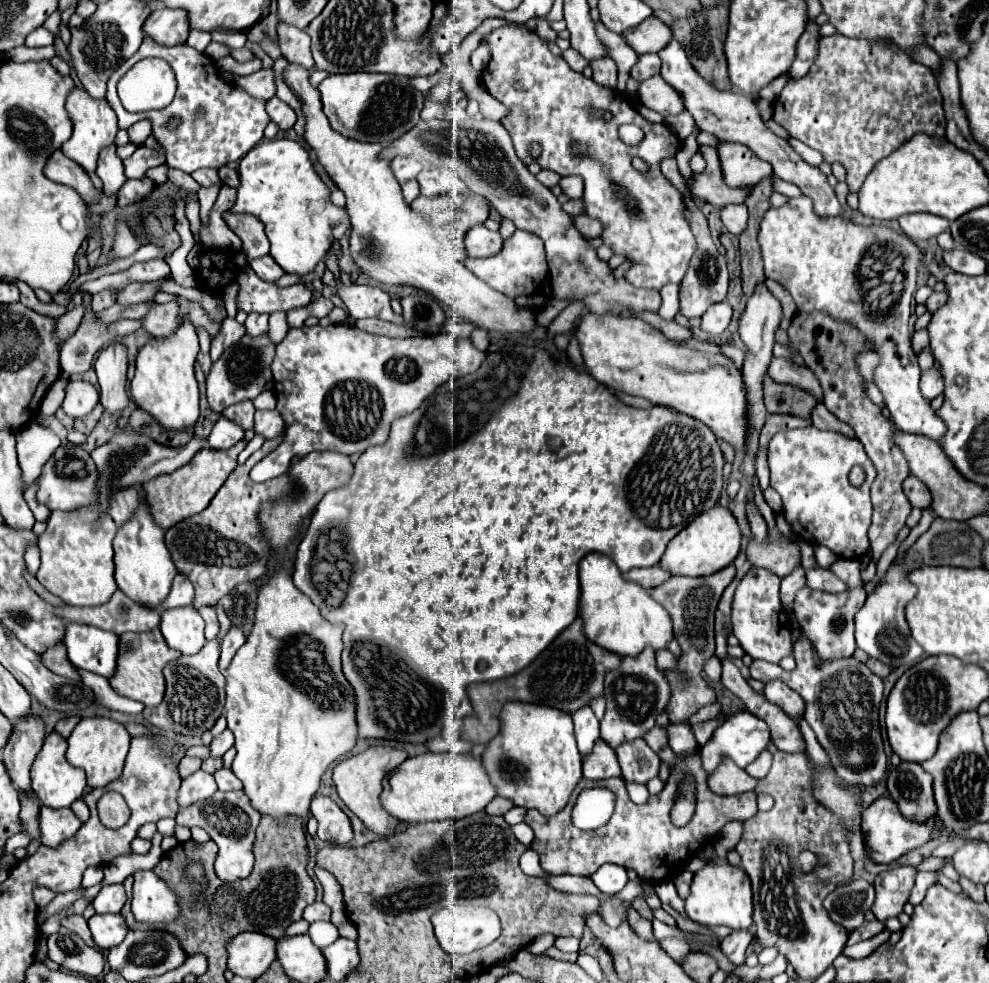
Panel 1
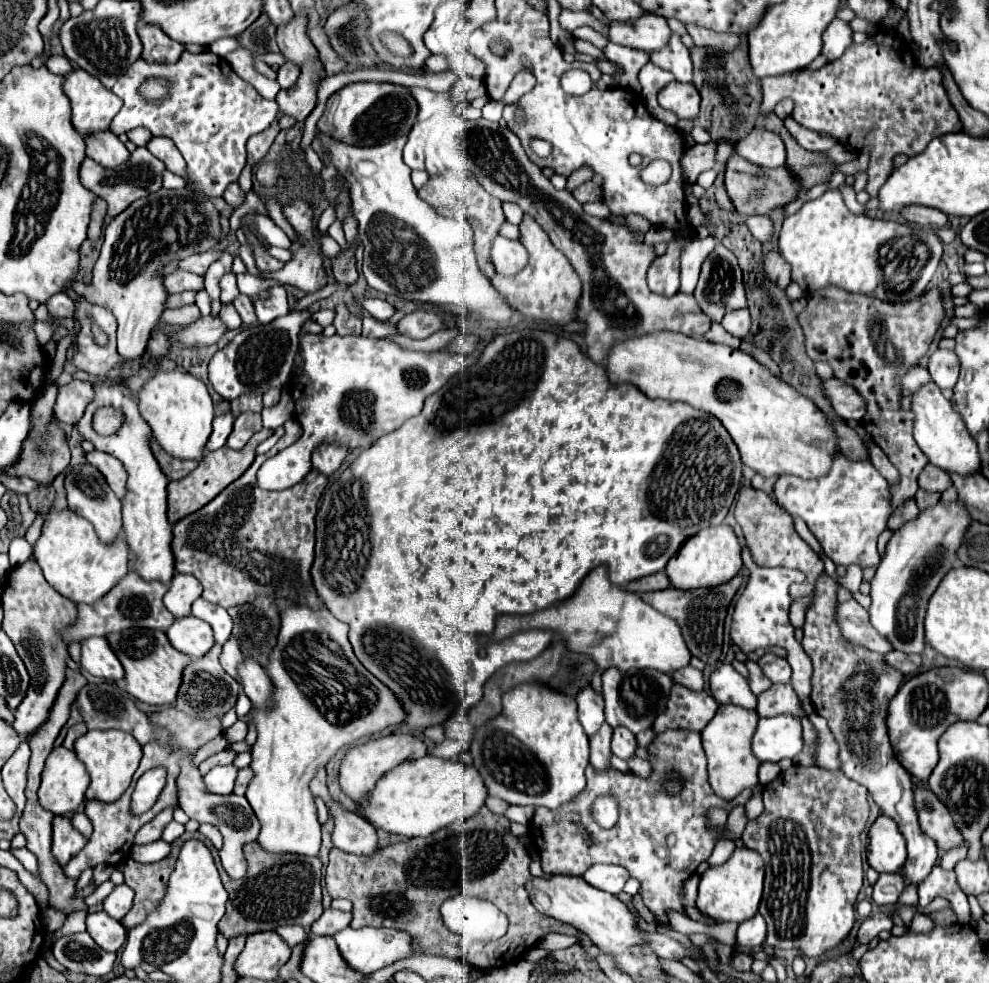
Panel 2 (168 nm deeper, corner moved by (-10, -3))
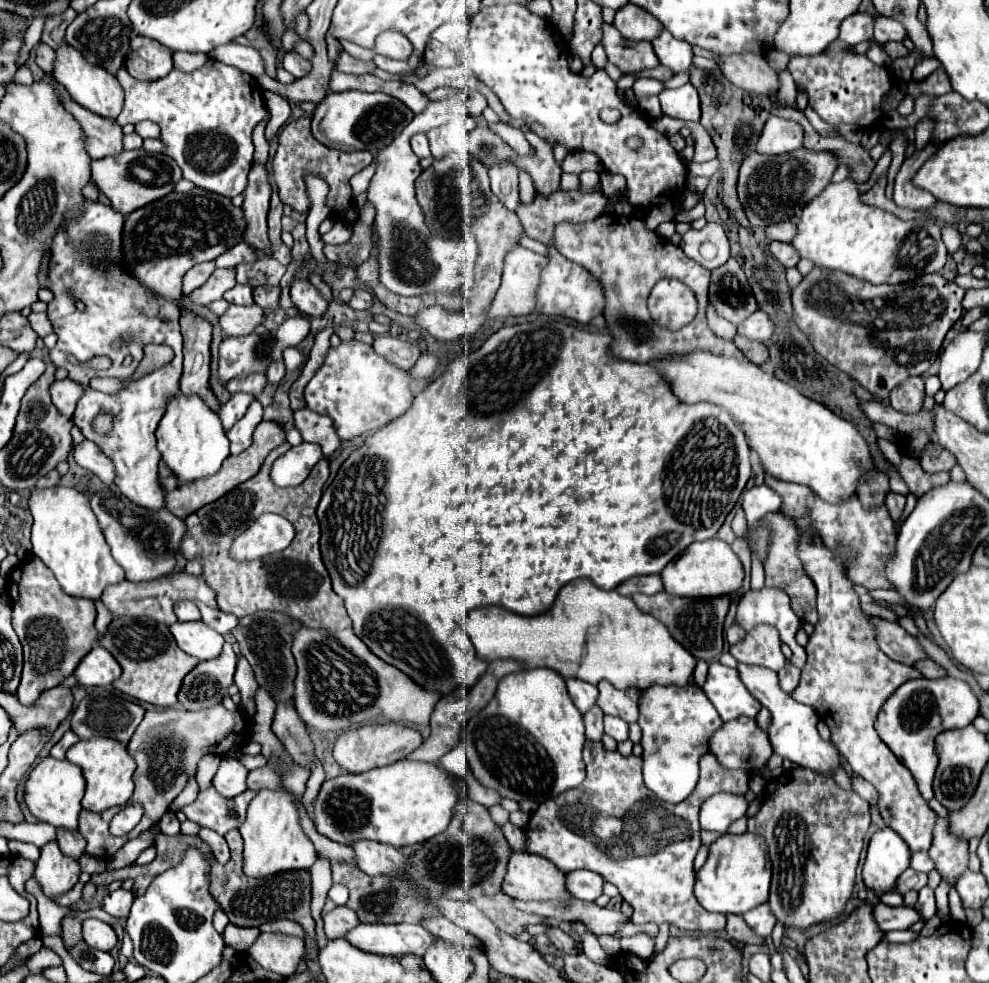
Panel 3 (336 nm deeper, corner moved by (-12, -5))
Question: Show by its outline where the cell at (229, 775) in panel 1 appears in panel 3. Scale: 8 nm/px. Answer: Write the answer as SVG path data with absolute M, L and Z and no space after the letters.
M268 765L254 769L248 773L248 789L260 791L260 789L276 789L280 785L280 777L276 771L272 771Z

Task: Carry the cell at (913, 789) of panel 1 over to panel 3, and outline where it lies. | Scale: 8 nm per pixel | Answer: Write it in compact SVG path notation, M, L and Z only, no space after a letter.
M940 819L934 829L928 857L934 861L934 869L940 873L942 881L954 887L960 875L968 869L968 841L952 837L948 833L948 821Z

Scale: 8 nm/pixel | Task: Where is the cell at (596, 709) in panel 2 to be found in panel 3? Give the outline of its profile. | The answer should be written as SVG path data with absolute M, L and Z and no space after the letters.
M566 679L566 687L570 693L570 699L580 709L580 713L586 713L592 705L596 705L596 699L598 699L596 685L590 685L580 679Z

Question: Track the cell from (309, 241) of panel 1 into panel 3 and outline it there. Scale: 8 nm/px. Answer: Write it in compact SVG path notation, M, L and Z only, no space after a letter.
M300 279L292 283L292 303L306 317L322 317L328 307L322 295L318 293L318 289L312 283Z

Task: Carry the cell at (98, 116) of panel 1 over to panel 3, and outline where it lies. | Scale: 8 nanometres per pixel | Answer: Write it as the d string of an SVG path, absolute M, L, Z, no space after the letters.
M68 43L58 45L54 51L56 51L56 63L54 63L52 75L66 87L66 91L82 107L90 109L92 113L116 119L118 113L120 113L120 109L122 109L122 103L124 103L124 91L122 91L116 75L108 73L106 69L100 69L98 65L90 65L86 61L86 57L78 49L74 49L72 45L68 45Z

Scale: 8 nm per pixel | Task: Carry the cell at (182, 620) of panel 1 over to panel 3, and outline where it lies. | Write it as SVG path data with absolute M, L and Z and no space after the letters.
M176 621L174 625L170 625L170 631L172 631L178 647L182 651L186 651L188 655L194 655L200 661L214 659L214 657L218 657L218 653L222 653L224 637L202 621L196 621L196 623L194 621L190 621L190 623Z

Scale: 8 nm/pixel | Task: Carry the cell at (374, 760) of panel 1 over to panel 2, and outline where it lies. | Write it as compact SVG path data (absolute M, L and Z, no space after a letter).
M388 735L388 737L372 739L364 745L348 749L348 753L344 755L342 765L340 765L340 787L354 803L366 805L378 779L382 779L396 765L400 765L408 759L420 759L424 755L426 755L426 745L412 735Z

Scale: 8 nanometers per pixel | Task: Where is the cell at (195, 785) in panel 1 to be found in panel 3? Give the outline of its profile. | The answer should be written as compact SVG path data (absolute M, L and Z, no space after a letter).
M224 757L220 761L220 767L218 767L218 773L214 775L214 781L212 785L224 795L224 797L236 797L240 793L244 793L248 787L246 787L246 775L248 775L248 769L234 757Z

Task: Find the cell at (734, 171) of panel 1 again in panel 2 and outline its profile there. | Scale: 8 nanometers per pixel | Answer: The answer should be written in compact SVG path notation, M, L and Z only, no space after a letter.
M752 131L744 139L736 143L736 153L744 157L746 161L758 165L776 169L782 167L786 161L786 151L782 139L772 131Z

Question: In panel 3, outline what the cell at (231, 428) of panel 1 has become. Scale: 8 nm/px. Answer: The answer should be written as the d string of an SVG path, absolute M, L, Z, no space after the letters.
M252 401L246 415L226 431L226 435L230 439L230 453L232 455L238 455L252 445L252 433L256 429L258 421L262 419L262 413L264 413L264 409L262 409L260 401Z

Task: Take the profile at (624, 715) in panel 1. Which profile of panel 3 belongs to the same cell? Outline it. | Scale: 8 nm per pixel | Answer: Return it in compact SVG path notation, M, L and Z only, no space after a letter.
M608 681L598 683L598 707L608 713L624 719L626 723L636 723L638 719L638 699L640 689L616 689Z

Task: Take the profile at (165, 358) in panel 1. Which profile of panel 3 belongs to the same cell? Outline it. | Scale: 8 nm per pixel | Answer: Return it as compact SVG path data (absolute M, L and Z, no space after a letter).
M178 395L168 403L166 415L156 429L156 439L162 461L176 475L180 485L214 475L222 461L230 455L230 441L218 415L212 413L212 409L208 409L208 405L204 405L204 401L200 401L196 395Z

